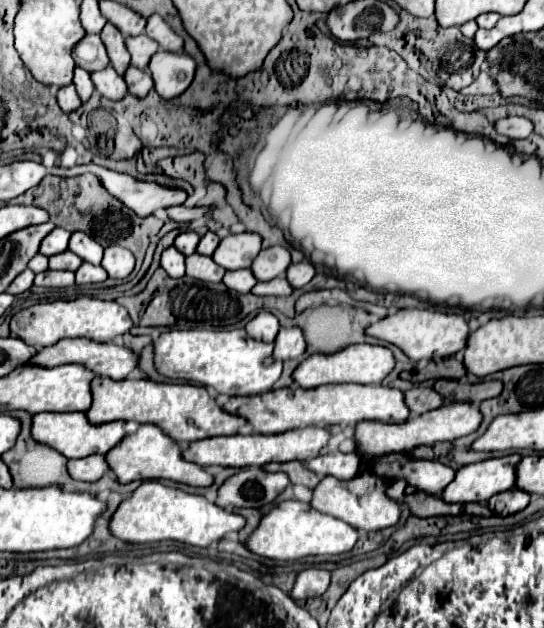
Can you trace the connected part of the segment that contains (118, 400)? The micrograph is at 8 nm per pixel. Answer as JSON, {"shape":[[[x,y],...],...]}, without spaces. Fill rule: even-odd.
{"shape":[[[96,378],[92,382],[92,410],[88,410],[88,420],[92,424],[104,424],[114,420],[136,420],[140,424],[160,424],[160,428],[182,444],[198,442],[212,436],[230,436],[246,424],[242,416],[226,412],[218,406],[216,398],[208,394],[204,386],[192,384],[166,384],[154,380],[112,380]]]}

